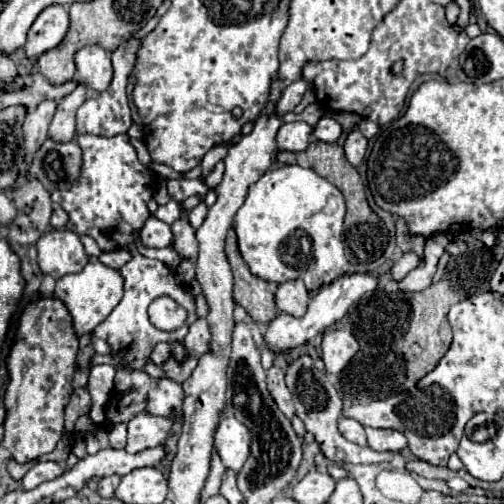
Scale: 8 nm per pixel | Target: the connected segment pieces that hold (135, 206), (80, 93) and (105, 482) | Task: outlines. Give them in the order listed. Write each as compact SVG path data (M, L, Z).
M77 135L77 143L83 149L81 175L69 191L53 191L51 197L69 213L69 231L75 231L77 235L91 235L101 251L121 249L123 245L133 243L133 231L139 231L151 215L147 201L153 197L153 173L147 165L139 163L127 135Z
M79 85L73 93L63 97L57 105L57 111L53 115L51 127L49 127L49 137L57 143L69 143L75 137L75 113L87 99L87 89Z
M109 475L109 477L103 477L103 479L99 481L97 491L99 491L99 495L103 495L103 497L113 497L113 491L117 489L117 485L119 485L119 475Z

